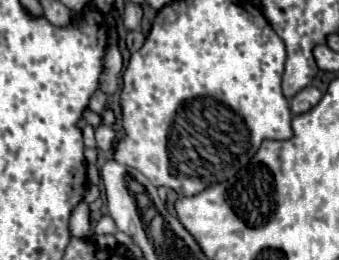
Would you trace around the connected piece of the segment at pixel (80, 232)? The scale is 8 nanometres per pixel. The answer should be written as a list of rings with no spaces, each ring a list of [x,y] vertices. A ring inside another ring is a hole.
[[[82,201],[74,211],[72,211],[72,221],[70,221],[70,231],[78,239],[90,239],[92,229],[90,229],[90,209],[88,203]]]

